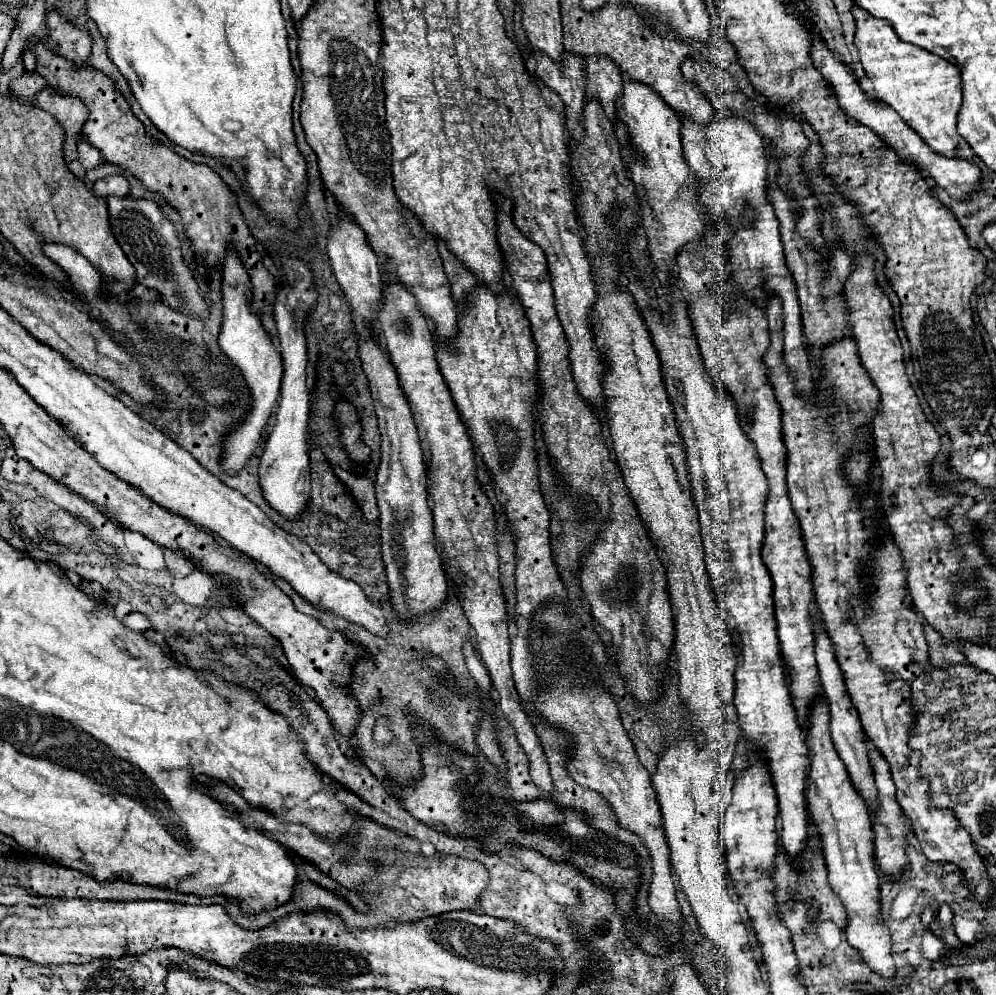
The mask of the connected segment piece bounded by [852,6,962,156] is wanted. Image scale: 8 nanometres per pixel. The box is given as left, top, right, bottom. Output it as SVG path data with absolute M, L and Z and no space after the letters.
M854 6L852 14L854 14L854 20L856 20L856 40L854 40L854 44L858 48L862 68L874 84L878 100L888 104L890 108L894 108L902 116L902 120L912 130L916 130L922 136L924 142L928 142L928 146L934 152L938 152L942 156L956 156L954 146L960 140L960 134L956 132L956 116L958 116L958 110L962 106L962 80L960 80L958 68L954 64L950 64L948 60L930 54L924 48L918 48L918 46L912 46L908 42L898 40L898 34L894 32L894 28L886 20L874 18L864 8Z

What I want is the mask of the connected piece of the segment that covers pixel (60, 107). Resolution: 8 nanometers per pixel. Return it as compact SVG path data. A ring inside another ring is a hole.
M48 86L42 88L36 94L34 102L42 110L50 112L52 116L56 116L60 126L66 130L64 160L66 160L68 168L72 170L72 174L82 180L86 176L86 170L80 164L76 144L78 144L78 138L80 138L80 130L82 130L84 122L88 120L88 108L84 106L84 102L78 96L62 96L62 94L52 92L52 88L48 88Z

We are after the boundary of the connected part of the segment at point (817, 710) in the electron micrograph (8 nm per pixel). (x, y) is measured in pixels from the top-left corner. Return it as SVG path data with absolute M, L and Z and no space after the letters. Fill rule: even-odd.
M820 696L812 706L810 728L806 730L806 744L810 748L810 774L808 774L808 806L822 838L824 860L828 868L828 882L834 894L842 900L848 924L844 928L846 940L852 948L856 948L862 960L868 964L872 972L884 978L896 976L896 964L890 952L892 940L890 930L882 922L880 916L880 880L874 864L874 832L872 820L868 816L868 808L864 800L856 794L856 788L850 782L844 762L834 750L834 742L830 736L830 712L828 704Z

